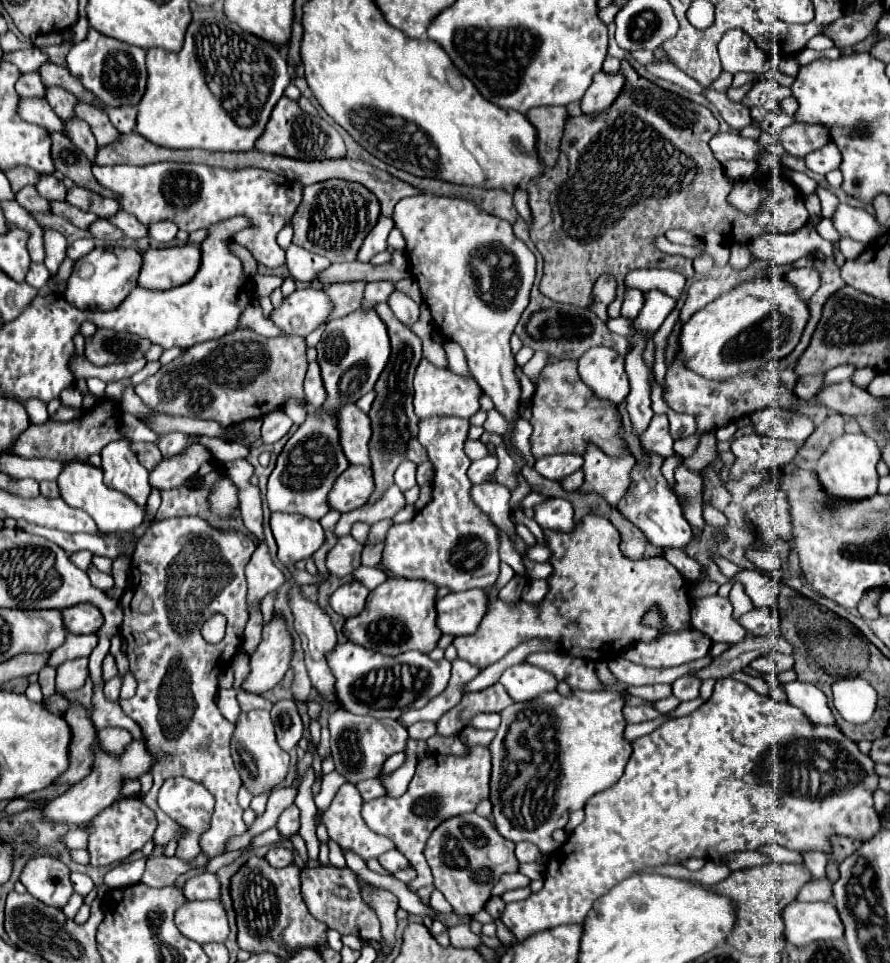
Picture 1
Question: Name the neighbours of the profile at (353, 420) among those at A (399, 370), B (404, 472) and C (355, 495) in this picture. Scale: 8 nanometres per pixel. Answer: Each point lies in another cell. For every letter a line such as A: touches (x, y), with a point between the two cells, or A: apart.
A: touches (370, 438)
B: apart
C: touches (360, 464)

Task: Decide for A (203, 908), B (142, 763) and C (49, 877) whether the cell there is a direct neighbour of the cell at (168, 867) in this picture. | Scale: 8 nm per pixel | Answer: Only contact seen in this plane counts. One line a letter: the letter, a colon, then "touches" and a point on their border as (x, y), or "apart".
A: apart
B: apart
C: apart

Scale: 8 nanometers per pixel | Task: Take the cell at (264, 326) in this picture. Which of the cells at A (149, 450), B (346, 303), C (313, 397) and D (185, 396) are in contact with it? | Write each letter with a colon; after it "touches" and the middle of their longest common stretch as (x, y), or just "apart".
A: apart
B: apart
C: apart
D: touches (260, 334)

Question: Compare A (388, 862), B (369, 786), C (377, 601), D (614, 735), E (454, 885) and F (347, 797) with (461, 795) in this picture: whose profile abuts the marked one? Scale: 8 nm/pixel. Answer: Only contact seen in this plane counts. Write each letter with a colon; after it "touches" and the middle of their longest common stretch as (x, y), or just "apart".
A: touches (402, 854)
B: touches (374, 799)
C: apart
D: touches (490, 771)
E: touches (429, 836)
F: touches (373, 830)

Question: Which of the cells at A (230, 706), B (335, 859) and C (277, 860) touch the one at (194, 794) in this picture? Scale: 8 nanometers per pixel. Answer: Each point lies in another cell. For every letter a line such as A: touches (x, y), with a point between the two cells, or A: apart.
A: apart
B: apart
C: apart

